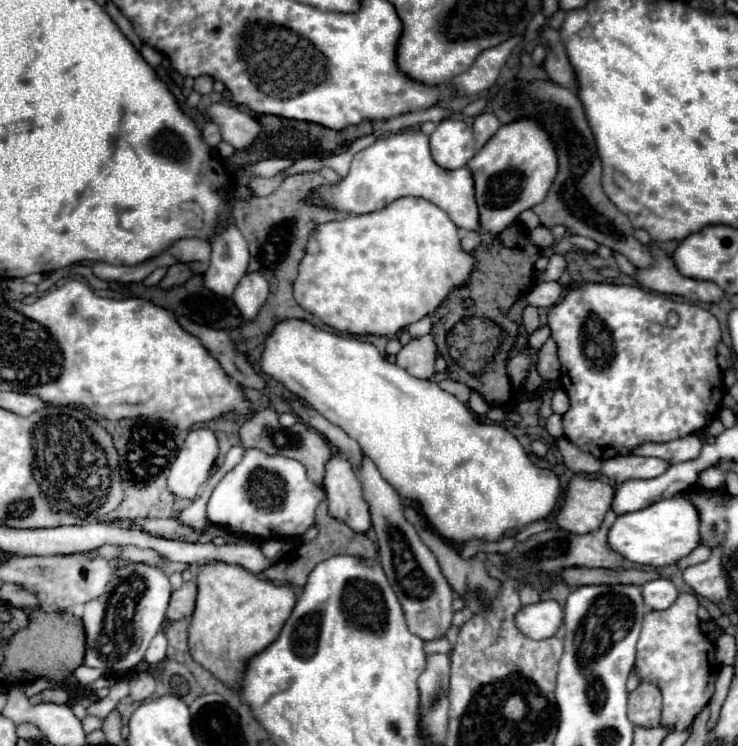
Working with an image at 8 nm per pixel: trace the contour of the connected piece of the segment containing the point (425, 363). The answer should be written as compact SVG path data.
M424 334L420 338L412 338L398 354L396 364L410 372L416 378L430 378L434 374L436 360L436 344L432 334Z

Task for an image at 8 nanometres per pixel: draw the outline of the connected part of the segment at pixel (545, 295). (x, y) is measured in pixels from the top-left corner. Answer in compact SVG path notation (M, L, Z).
M538 282L526 294L526 302L536 308L554 306L562 294L564 294L564 286L560 286L558 282Z

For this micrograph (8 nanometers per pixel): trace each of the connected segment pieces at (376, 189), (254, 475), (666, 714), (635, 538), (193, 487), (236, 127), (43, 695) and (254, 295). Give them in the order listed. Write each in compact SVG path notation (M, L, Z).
M404 130L390 134L388 138L378 138L372 146L354 154L350 170L334 186L322 184L308 196L308 204L320 204L332 210L348 214L368 214L384 208L402 196L422 196L442 208L450 220L464 230L480 230L478 206L474 200L474 182L468 168L444 170L440 168L428 148L428 136L420 130Z
M248 448L242 460L212 490L206 514L212 524L250 534L258 540L298 538L314 522L314 512L324 498L324 490L308 478L300 462Z
M680 594L678 600L660 612L648 612L644 616L644 626L638 642L638 654L636 654L636 668L640 680L648 680L660 686L664 696L664 710L662 710L662 726L674 726L676 730L684 730L696 714L708 704L714 692L716 672L720 670L720 664L716 662L716 648L708 640L706 634L700 632L700 620L696 616L698 600L694 594Z
M682 494L660 500L632 514L620 514L616 516L614 524L608 530L608 546L614 552L622 554L630 562L648 566L674 564L676 560L688 556L698 546L698 540L700 540L698 512L694 504Z
M210 428L190 430L168 472L168 490L178 498L194 498L210 478L218 456L218 440Z
M210 104L208 116L220 126L222 140L232 144L236 150L250 146L260 134L260 124L246 112L228 104Z
M42 690L40 694L36 694L36 696L32 696L30 700L34 702L34 704L40 704L40 702L54 702L54 704L66 704L68 702L68 692L66 690Z
M248 272L239 282L232 300L236 302L238 310L242 312L244 318L252 320L256 318L258 310L268 298L268 282L262 274L252 274Z

